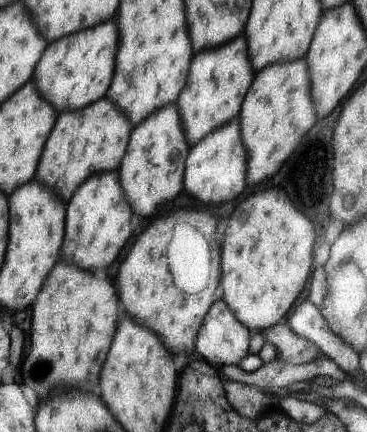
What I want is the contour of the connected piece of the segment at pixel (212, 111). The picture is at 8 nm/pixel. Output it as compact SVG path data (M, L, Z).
M246 36L230 40L226 46L214 50L200 50L194 54L188 82L178 96L178 112L182 120L182 128L186 134L186 142L193 147L206 138L216 128L224 126L240 112L243 98L255 77L254 66L250 62L246 46Z

